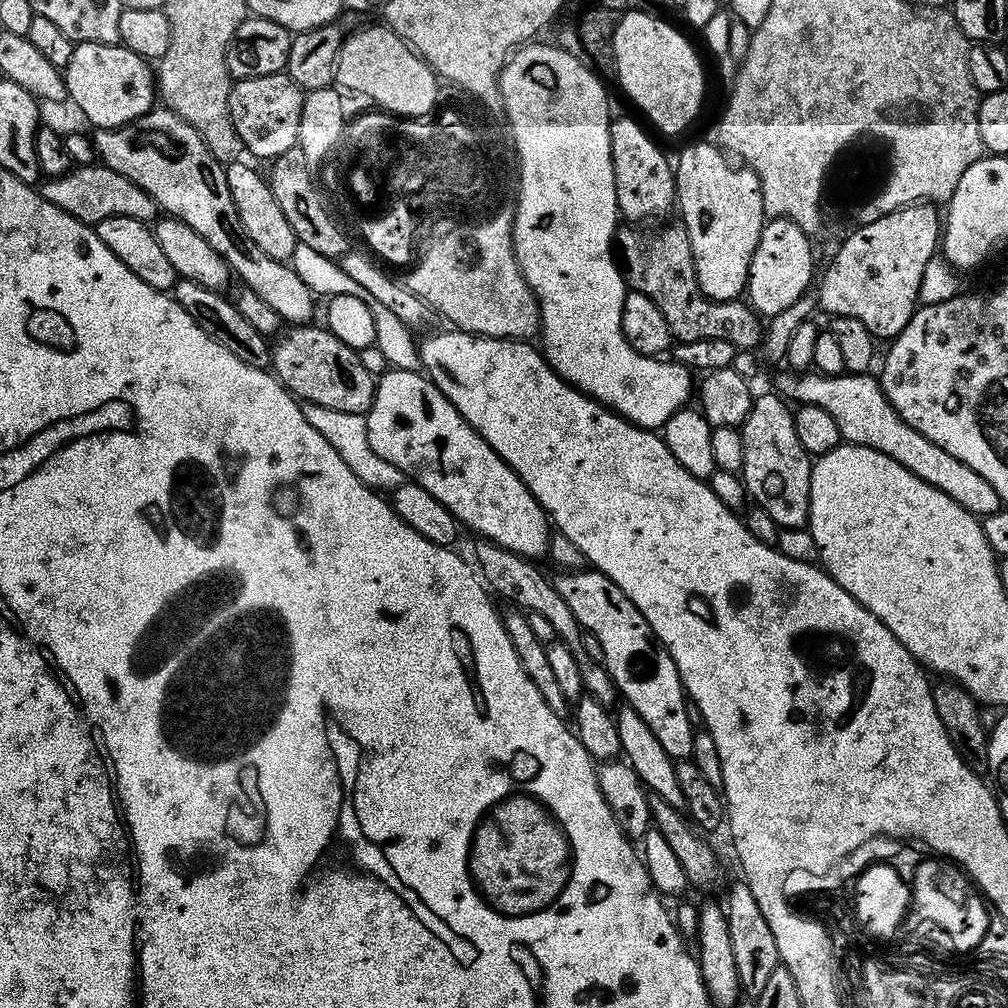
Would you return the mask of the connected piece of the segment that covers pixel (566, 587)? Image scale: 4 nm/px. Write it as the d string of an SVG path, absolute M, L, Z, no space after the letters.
M576 570L555 577L558 594L566 598L566 606L570 606L581 629L598 638L598 646L602 646L602 663L623 703L632 707L650 726L659 745L674 761L689 759L696 732L686 718L689 699L684 683L680 681L678 666L674 666L674 658L670 658L654 630L650 630L650 622L642 618L642 610L638 610L622 590L618 590L613 580L595 570L584 571Z

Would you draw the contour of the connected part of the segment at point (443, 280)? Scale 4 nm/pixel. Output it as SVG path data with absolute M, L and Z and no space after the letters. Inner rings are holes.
M500 216L496 220L492 220L492 224L484 224L484 228L467 234L446 234L442 238L438 238L432 243L432 250L428 251L428 256L424 256L424 264L412 264L409 269L408 277L403 277L402 283L410 290L414 290L414 294L418 294L430 305L433 312L439 314L443 319L445 316L452 323L449 325L453 329L470 332L473 336L492 336L496 340L523 340L525 342L531 341L533 339L531 336L535 337L540 331L540 307L536 301L536 295L530 290L530 286L516 261L512 245L512 223L509 222L508 216Z

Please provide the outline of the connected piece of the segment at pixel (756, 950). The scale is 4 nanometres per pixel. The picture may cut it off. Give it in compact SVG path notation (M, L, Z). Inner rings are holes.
M737 882L737 884L730 885L728 897L722 900L722 907L727 929L730 932L731 949L737 967L740 991L745 997L755 998L758 994L762 994L770 973L781 967L778 942L770 930L770 925L766 922L766 917L762 915L762 909L758 906L758 901L755 900L748 884Z

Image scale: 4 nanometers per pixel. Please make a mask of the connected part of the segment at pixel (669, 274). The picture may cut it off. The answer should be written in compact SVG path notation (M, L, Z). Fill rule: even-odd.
M675 222L676 224L668 224L665 228L656 228L660 226L620 226L617 227L614 237L615 247L618 249L618 260L622 265L622 271L624 274L625 285L631 291L638 294L646 294L646 298L650 298L650 302L654 302L654 306L658 306L658 310L662 310L662 314L666 317L666 326L670 326L672 331L673 341L676 342L698 342L698 338L722 338L726 342L730 342L738 350L744 350L744 348L754 348L754 350L761 347L762 339L762 320L758 315L755 308L751 304L745 302L743 299L738 300L721 300L719 302L713 302L704 295L704 291L698 286L698 278L696 277L696 271L694 270L694 254L690 250L690 238L688 237L688 231L683 222Z

